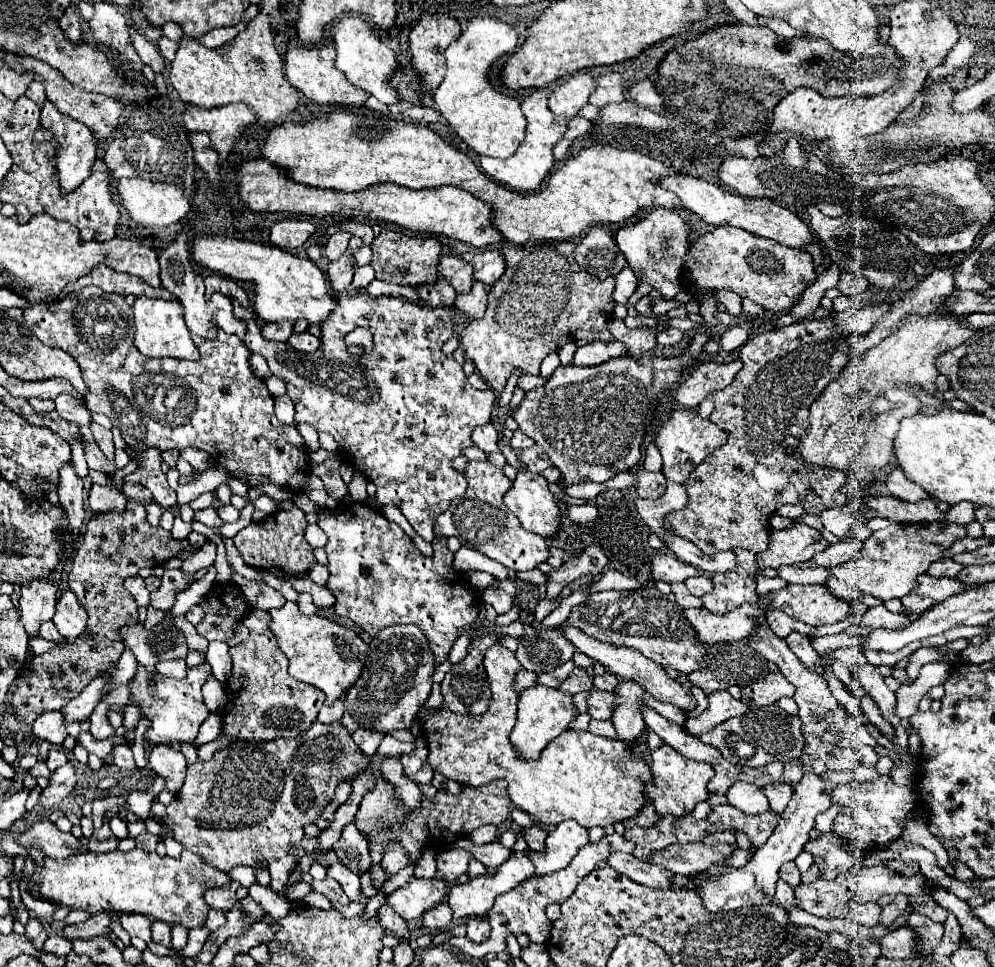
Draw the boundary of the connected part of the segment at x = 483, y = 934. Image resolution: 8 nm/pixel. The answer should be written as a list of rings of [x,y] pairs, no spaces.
[[[474,918],[474,920],[468,922],[466,928],[468,928],[466,936],[468,936],[472,942],[484,942],[484,940],[488,938],[488,934],[490,934],[490,924],[488,924],[488,920],[478,920],[478,918]]]

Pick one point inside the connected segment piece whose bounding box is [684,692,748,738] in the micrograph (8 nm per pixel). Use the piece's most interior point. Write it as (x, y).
(721, 706)

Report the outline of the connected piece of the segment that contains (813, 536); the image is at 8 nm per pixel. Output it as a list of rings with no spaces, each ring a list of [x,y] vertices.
[[[800,522],[794,528],[782,532],[772,530],[768,548],[760,552],[760,568],[780,568],[782,564],[808,562],[826,546],[828,542],[818,530]]]

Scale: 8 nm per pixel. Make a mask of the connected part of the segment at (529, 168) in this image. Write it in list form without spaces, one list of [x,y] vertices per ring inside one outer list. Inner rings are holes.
[[[538,88],[538,90],[534,90],[530,96],[526,96],[522,100],[522,112],[524,112],[524,116],[528,120],[526,138],[520,144],[520,150],[516,150],[516,154],[512,158],[506,158],[506,160],[480,158],[480,166],[482,166],[484,174],[490,176],[496,184],[502,184],[502,186],[506,186],[510,190],[516,190],[516,192],[532,192],[532,190],[540,188],[540,184],[548,176],[550,168],[554,166],[552,150],[554,150],[554,144],[566,132],[568,120],[564,116],[556,116],[556,114],[550,112],[548,96],[550,96],[548,88]]]

